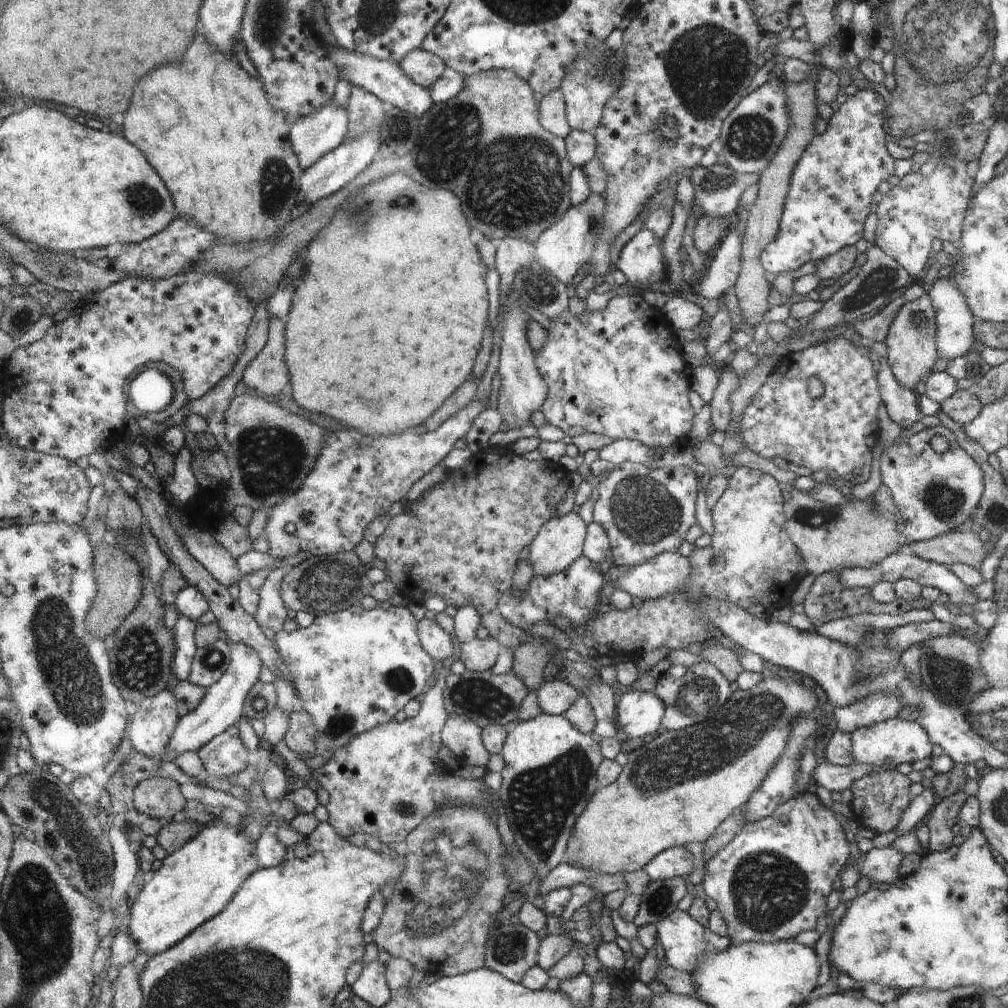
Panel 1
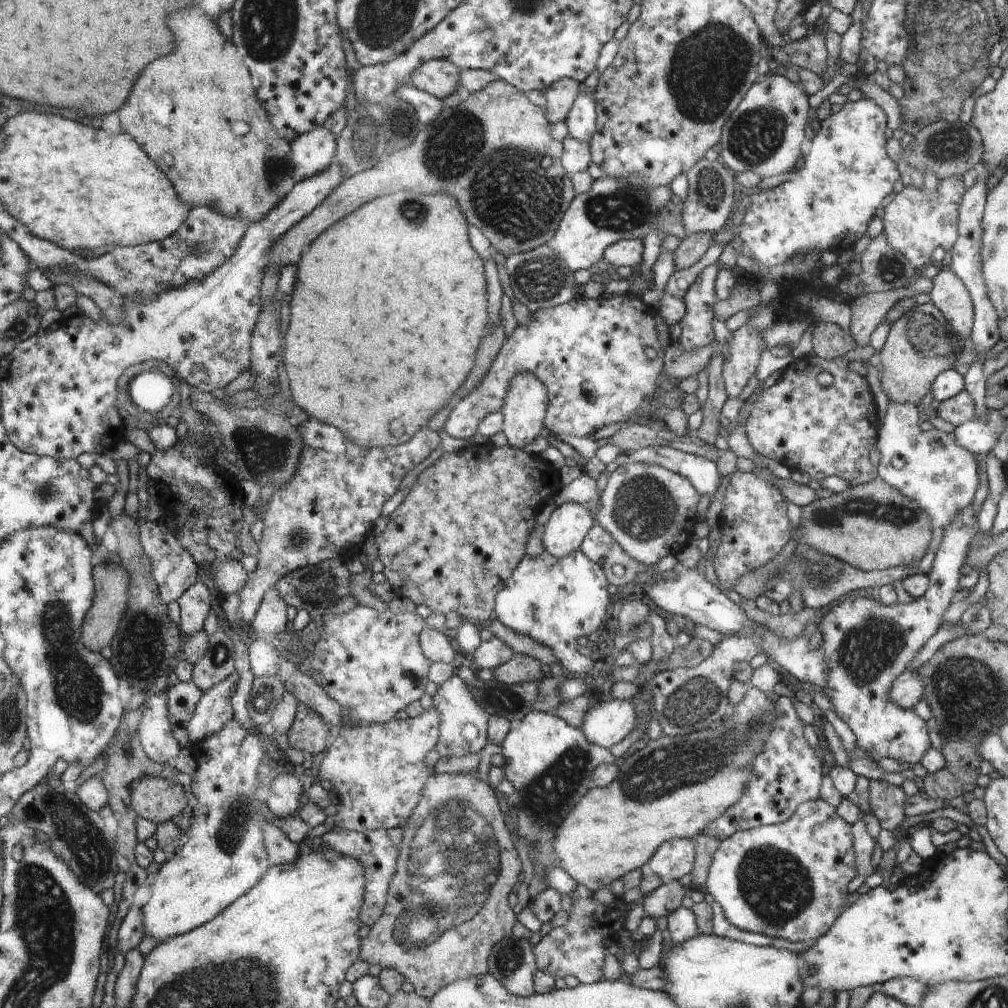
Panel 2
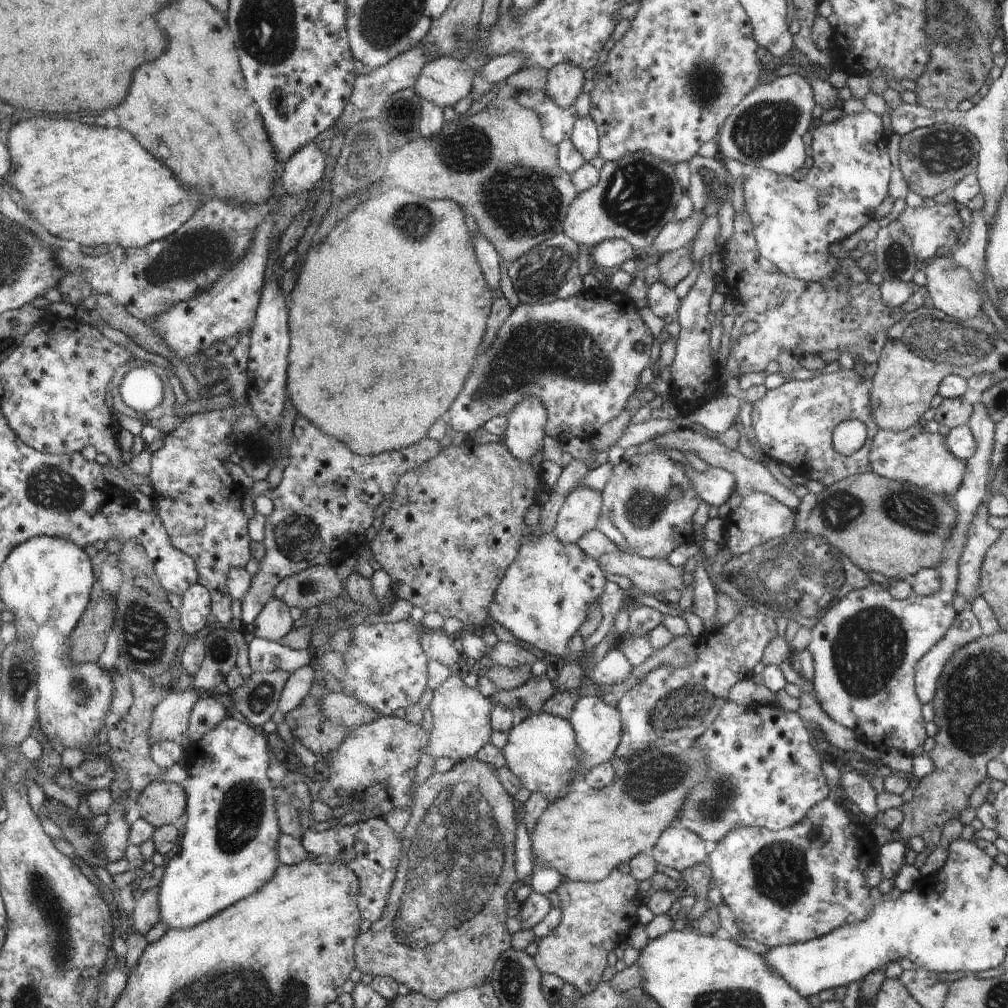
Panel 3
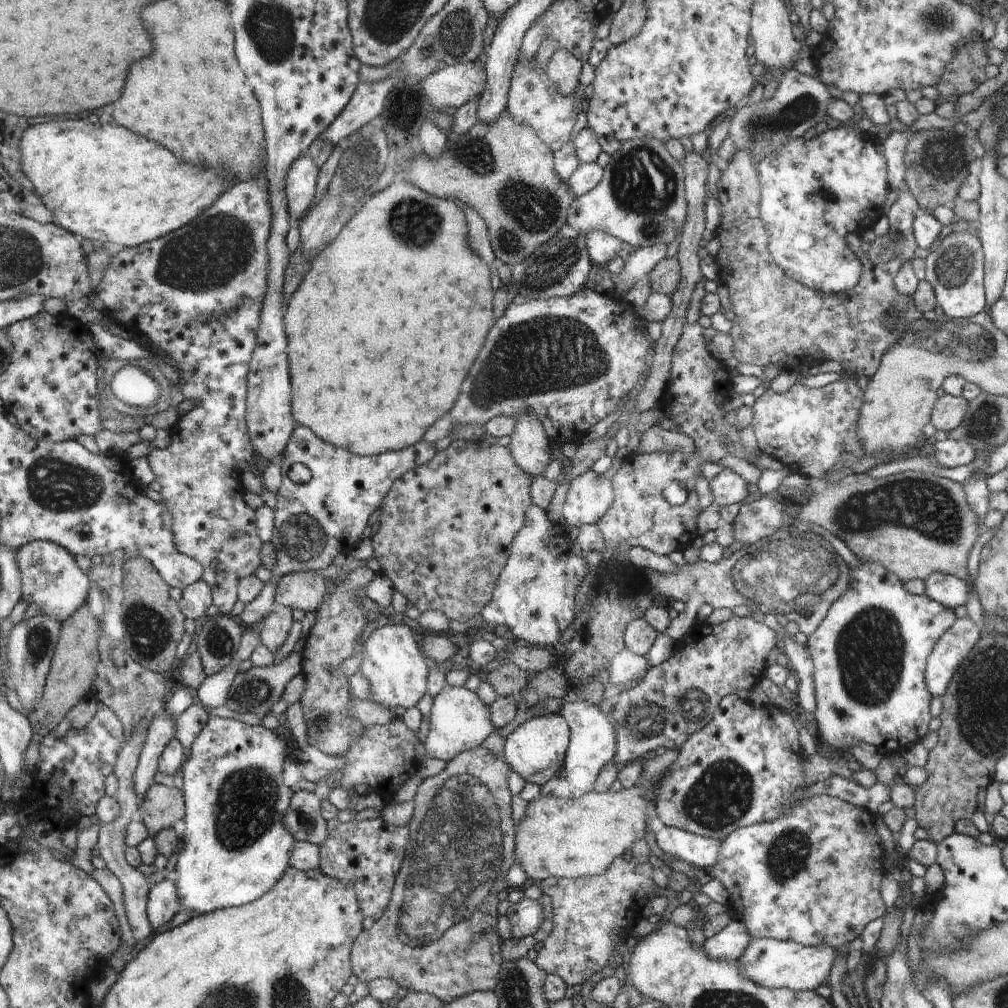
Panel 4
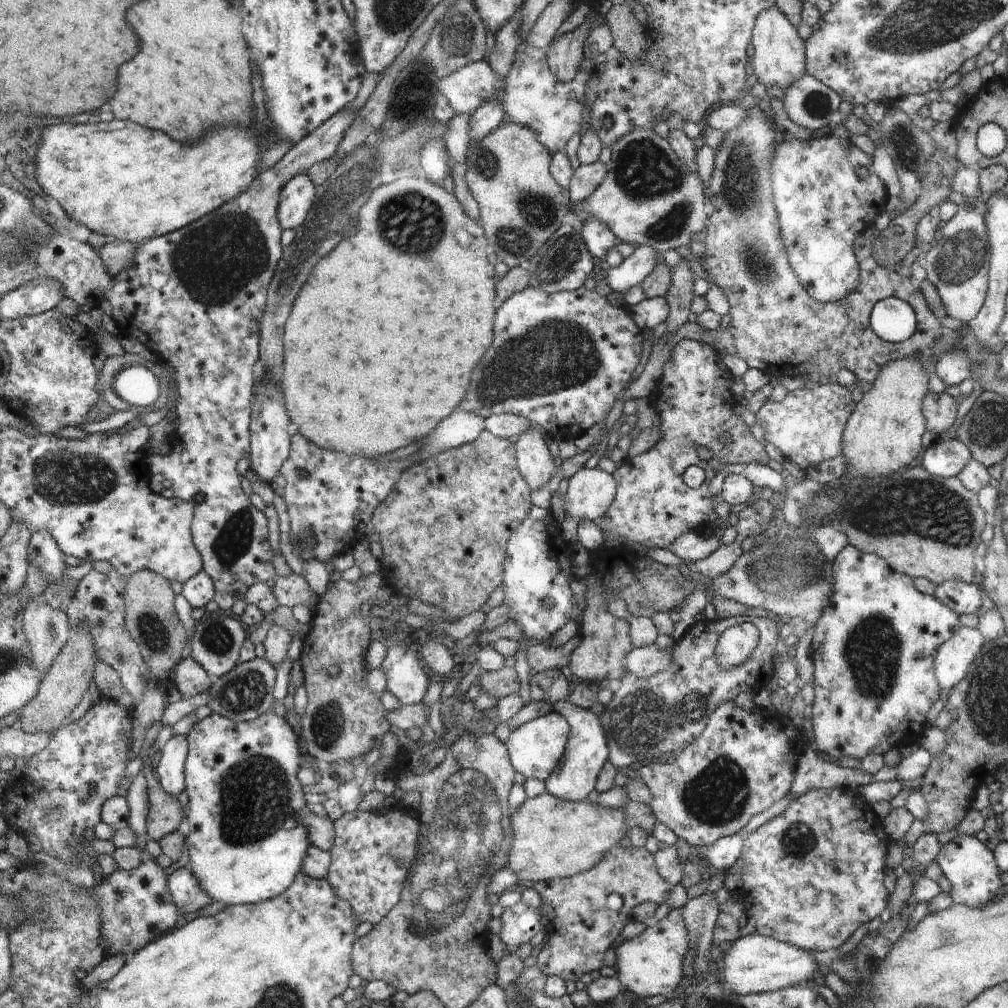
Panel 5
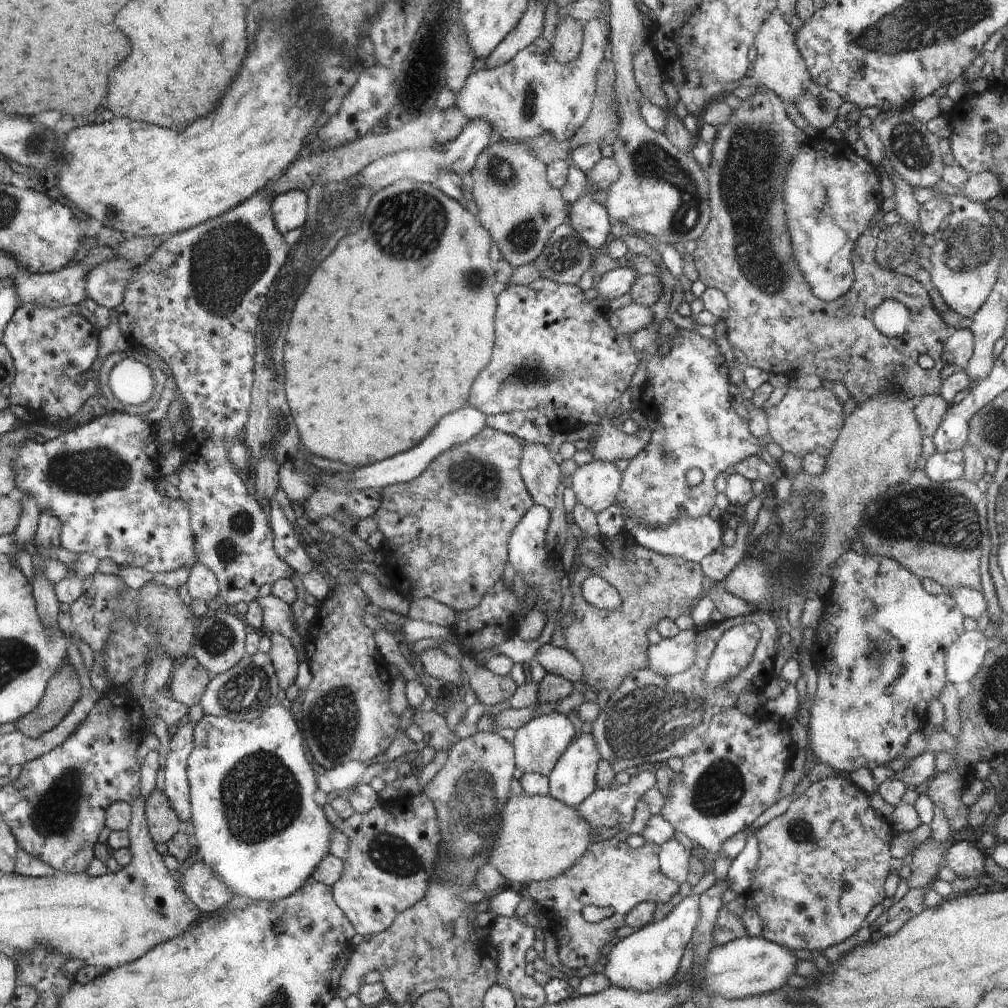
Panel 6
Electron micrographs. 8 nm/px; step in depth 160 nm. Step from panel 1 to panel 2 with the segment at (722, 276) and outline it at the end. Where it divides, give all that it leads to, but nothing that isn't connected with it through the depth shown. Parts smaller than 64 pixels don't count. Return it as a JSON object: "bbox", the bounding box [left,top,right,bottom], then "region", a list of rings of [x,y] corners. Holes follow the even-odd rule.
{"bbox":[678,261,718,353],"region":[[[718,261],[704,268],[682,298],[686,312],[680,322],[682,332],[678,341],[682,350],[688,353],[704,348],[714,340],[714,330],[710,324],[715,317],[712,304],[716,302],[714,280],[718,269]]]}

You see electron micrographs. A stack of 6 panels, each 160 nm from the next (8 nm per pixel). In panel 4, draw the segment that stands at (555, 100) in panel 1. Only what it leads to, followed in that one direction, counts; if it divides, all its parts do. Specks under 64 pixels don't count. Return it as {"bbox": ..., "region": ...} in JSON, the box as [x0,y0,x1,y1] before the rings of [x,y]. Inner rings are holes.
{"bbox":[548,46,580,93],"region":[[[559,46],[548,64],[550,80],[561,88],[563,93],[572,92],[580,76],[580,59],[568,47]]]}

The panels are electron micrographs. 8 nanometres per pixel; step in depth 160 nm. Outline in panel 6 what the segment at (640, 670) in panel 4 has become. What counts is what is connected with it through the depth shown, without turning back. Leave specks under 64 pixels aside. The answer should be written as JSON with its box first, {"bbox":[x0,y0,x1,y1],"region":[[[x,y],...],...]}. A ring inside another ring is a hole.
{"bbox":[647,626,701,675],"region":[[[701,626],[679,631],[676,636],[663,638],[647,650],[648,669],[657,675],[677,675],[692,666],[697,655],[697,632]]]}

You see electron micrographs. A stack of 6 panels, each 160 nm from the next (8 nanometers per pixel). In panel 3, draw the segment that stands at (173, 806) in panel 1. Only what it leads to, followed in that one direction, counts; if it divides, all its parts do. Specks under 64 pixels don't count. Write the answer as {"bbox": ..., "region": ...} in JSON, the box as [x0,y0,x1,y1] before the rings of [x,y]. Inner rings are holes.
{"bbox":[137,781,186,829],"region":[[[151,781],[137,798],[141,819],[146,820],[154,829],[173,824],[184,814],[186,794],[176,783]]]}

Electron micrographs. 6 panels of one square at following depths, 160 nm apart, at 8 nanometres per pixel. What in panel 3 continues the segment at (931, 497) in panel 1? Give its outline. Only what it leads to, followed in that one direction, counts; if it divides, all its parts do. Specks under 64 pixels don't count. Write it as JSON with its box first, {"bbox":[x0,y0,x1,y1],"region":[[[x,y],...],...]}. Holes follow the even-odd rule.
{"bbox":[870,427,966,499],"region":[[[924,427],[906,428],[902,432],[878,430],[870,452],[872,471],[894,482],[903,482],[924,488],[934,496],[952,499],[962,486],[966,474],[966,460],[960,460],[946,446],[946,437],[931,434]]]}

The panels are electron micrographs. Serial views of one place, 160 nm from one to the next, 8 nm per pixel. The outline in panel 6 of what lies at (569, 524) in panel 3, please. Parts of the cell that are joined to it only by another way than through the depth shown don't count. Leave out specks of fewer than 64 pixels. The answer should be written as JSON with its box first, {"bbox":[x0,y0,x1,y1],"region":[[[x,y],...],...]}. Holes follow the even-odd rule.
{"bbox":[571,459,623,514],"region":[[[594,459],[579,466],[572,474],[571,488],[577,502],[597,514],[616,504],[621,490],[620,480],[623,480],[623,474],[618,472],[613,462]]]}

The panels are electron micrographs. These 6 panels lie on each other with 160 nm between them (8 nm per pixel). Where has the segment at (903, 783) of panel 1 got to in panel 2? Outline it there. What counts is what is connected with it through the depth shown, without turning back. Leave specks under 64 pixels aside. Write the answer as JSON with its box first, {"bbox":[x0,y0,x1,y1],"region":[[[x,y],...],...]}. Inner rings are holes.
{"bbox":[870,781,906,833],"region":[[[870,781],[871,812],[878,818],[882,828],[892,833],[904,820],[906,796],[901,786],[896,787],[885,781]]]}

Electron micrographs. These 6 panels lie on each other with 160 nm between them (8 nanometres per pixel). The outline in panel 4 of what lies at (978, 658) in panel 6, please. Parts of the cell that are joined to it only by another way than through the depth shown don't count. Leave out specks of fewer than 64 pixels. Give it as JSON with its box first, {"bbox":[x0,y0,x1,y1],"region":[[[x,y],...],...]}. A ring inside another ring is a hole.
{"bbox":[926,616,981,696],"region":[[[966,616],[958,619],[933,648],[926,668],[927,687],[934,696],[942,696],[955,670],[962,664],[969,650],[976,646],[981,630]]]}

